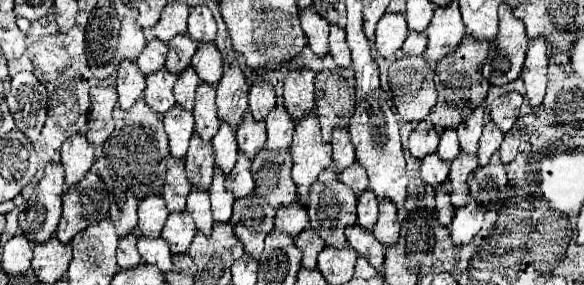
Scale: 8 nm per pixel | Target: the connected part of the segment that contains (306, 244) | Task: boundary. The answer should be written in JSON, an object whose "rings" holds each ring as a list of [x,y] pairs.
{"rings":[[[305,228],[299,236],[295,236],[295,246],[303,252],[303,266],[305,268],[315,268],[317,256],[325,248],[323,240],[315,234],[313,228]]]}

